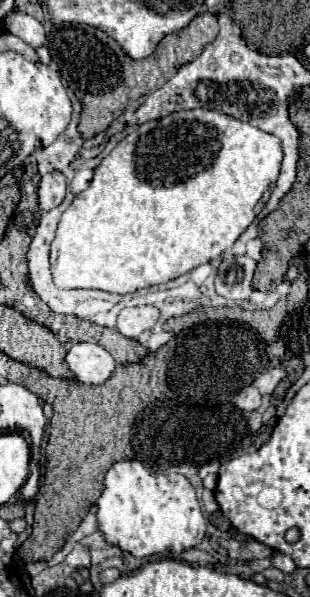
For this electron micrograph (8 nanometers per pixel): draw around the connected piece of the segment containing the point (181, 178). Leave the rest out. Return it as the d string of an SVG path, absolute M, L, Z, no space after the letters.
M184 110L142 124L118 142L94 170L88 188L64 210L50 250L54 284L128 294L174 280L218 258L232 248L264 206L274 190L280 162L282 150L276 136L214 110Z

